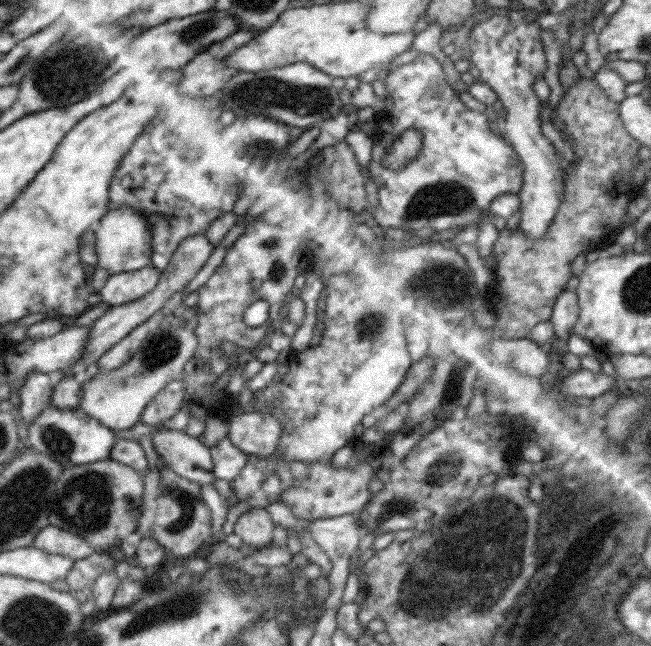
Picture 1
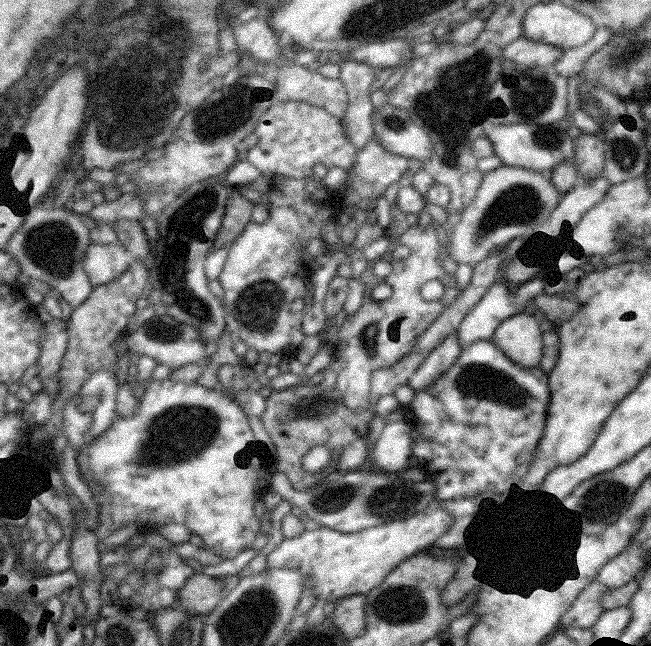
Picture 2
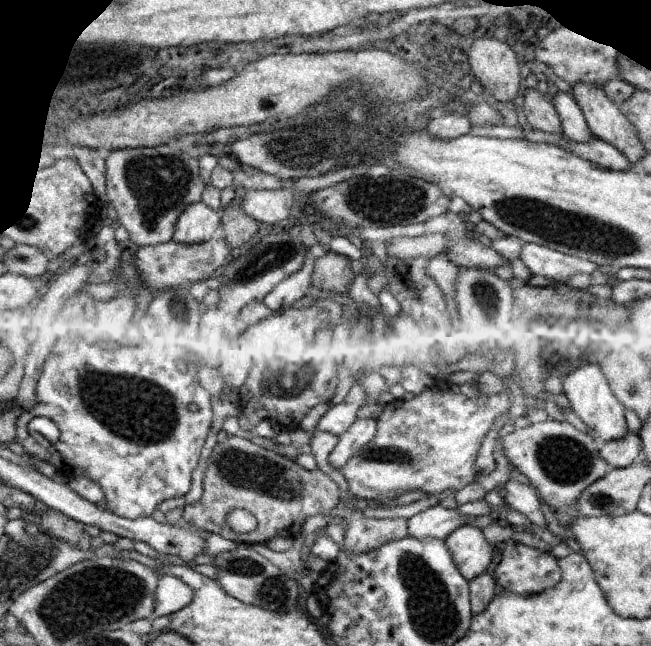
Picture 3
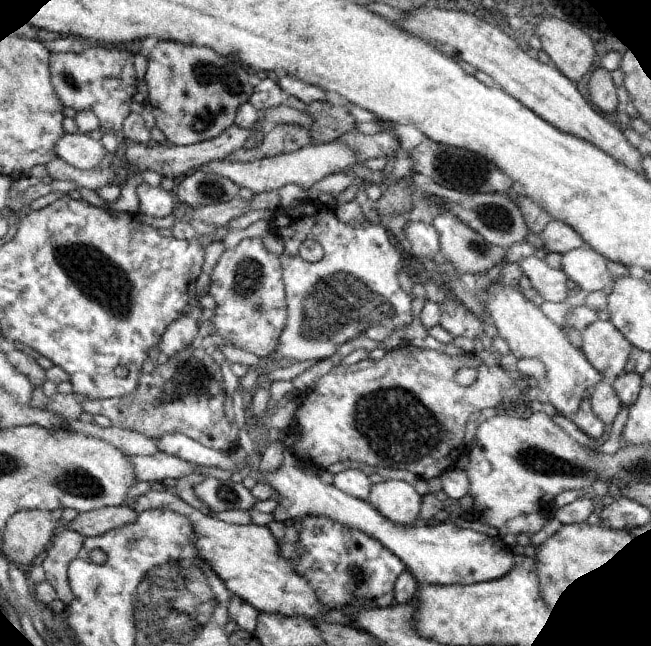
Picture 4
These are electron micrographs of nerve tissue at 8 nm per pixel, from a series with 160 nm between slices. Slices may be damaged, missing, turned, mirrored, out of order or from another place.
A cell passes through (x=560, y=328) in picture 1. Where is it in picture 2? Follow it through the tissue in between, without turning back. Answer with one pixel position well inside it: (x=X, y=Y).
(x=56, y=335)

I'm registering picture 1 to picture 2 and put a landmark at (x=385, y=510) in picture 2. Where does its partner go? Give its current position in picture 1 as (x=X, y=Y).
(x=259, y=91)

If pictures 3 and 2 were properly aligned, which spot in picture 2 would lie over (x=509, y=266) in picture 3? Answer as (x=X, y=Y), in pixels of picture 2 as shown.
(x=373, y=77)

